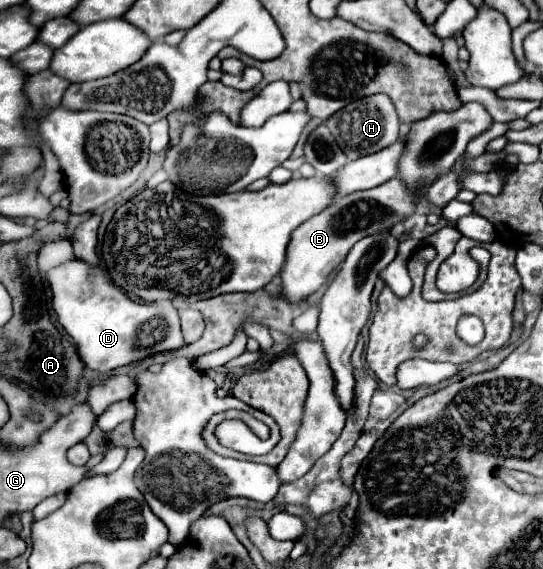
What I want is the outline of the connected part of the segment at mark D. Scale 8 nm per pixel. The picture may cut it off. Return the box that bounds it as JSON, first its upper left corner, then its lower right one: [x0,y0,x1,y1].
[48,261,184,371]

